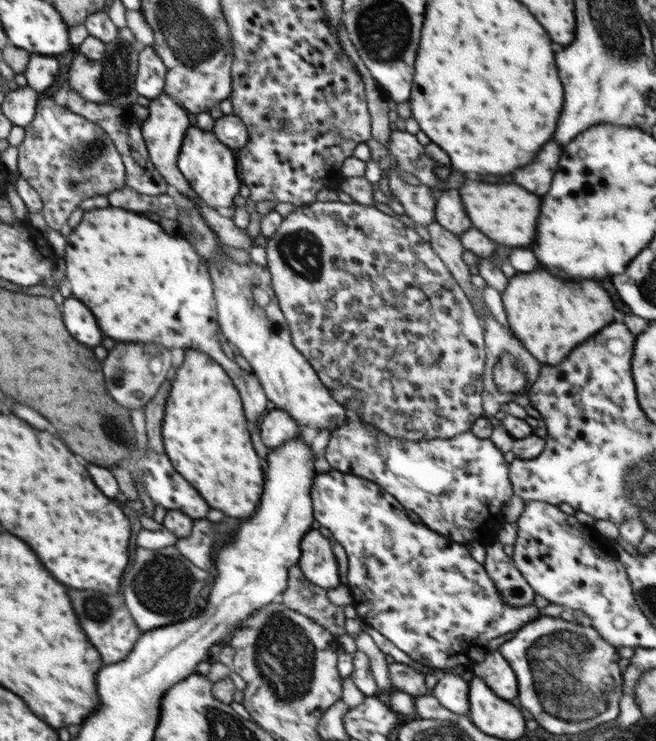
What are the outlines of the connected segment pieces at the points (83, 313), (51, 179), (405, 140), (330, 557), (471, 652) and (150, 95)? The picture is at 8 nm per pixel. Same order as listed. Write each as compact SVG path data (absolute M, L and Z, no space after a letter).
M66 298L64 302L64 320L68 320L68 328L72 328L72 336L88 346L98 346L102 342L102 332L94 314L76 298Z
M41 97L36 106L36 113L32 123L25 126L24 142L18 146L18 172L28 184L38 192L43 204L42 215L46 224L54 230L62 228L70 214L78 208L78 204L92 196L106 196L114 190L126 186L124 182L125 166L120 154L116 151L110 136L104 128L88 121L79 114L70 112L58 98Z
M396 130L391 132L387 150L396 158L402 172L416 177L426 186L443 186L445 180L433 173L439 164L426 155L424 147L418 142L415 134Z
M312 528L304 535L298 566L309 582L326 590L336 588L341 583L338 562L330 541L318 528Z
M332 469L326 473L320 473L312 479L310 487L312 497L312 508L314 518L318 524L325 526L332 532L332 536L339 542L346 551L348 557L348 584L346 585L351 591L353 606L356 609L357 616L363 624L366 624L378 631L394 646L403 650L410 658L420 664L436 669L456 668L463 666L464 668L472 669L473 666L484 660L488 652L492 651L489 645L490 640L504 636L508 633L516 633L520 628L524 627L528 622L536 620L538 617L539 608L534 602L524 607L510 607L504 603L500 591L496 589L494 581L488 577L484 565L478 564L470 555L468 548L463 544L450 540L447 536L442 536L438 531L434 532L424 523L415 523L406 513L406 509L394 498L390 493L384 491L379 484L372 482L364 477L353 475L352 473L343 473L339 470Z
M143 47L139 54L139 67L135 90L139 96L154 100L164 93L167 68L152 47Z

